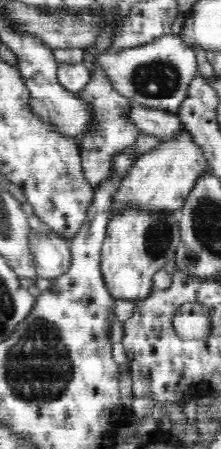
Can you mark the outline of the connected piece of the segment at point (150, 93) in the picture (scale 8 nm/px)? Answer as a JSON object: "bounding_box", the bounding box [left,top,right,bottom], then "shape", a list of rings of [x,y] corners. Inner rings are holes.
{"bounding_box":[96,33,198,113],"shape":[[[173,33],[157,37],[153,42],[137,48],[99,53],[96,61],[105,69],[111,85],[119,93],[123,93],[123,96],[129,97],[133,104],[171,113],[178,112],[187,96],[189,83],[198,72],[193,48],[185,44],[179,35]]]}

